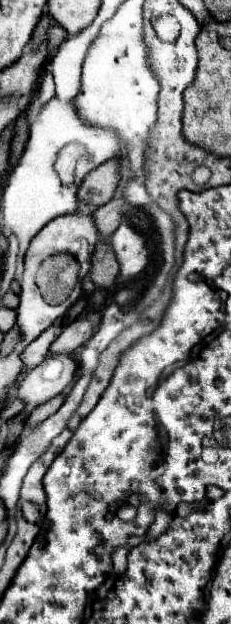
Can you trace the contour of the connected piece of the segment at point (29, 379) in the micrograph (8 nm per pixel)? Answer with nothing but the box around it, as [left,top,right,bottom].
[16,354,76,414]

